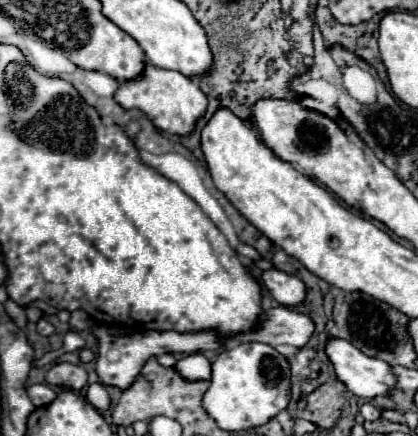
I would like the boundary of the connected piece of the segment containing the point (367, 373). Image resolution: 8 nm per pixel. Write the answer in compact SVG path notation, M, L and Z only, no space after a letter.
M338 338L328 340L326 354L334 364L336 376L358 398L372 400L376 396L392 396L392 390L396 388L396 376L392 366L384 360L370 358L348 340Z

